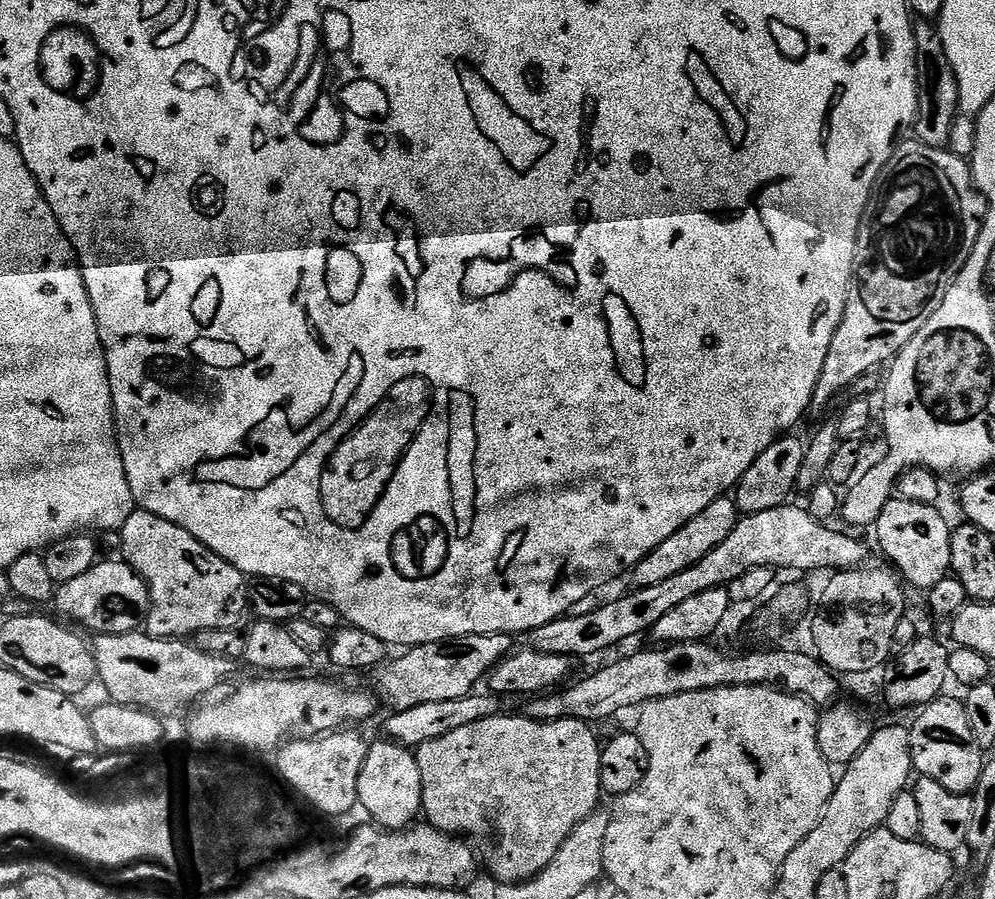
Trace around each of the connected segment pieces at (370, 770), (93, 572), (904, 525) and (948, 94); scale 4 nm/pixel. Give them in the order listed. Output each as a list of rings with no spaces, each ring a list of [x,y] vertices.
[[[387,738],[373,743],[358,778],[358,794],[359,807],[372,815],[369,816],[371,823],[389,830],[409,827],[422,812],[422,774],[418,770],[415,751]]]
[[[101,559],[90,570],[86,570],[86,574],[70,578],[70,582],[57,587],[54,608],[61,612],[59,615],[65,621],[73,620],[68,622],[81,624],[76,626],[89,628],[92,634],[113,636],[135,632],[148,618],[148,587],[144,579],[123,559]]]
[[[893,498],[881,510],[880,517],[876,520],[876,540],[880,543],[881,550],[888,555],[887,563],[899,573],[905,585],[913,584],[916,588],[927,590],[938,586],[938,582],[949,579],[952,570],[950,538],[953,525],[948,524],[940,510],[934,504]]]
[[[920,22],[914,27],[914,50],[916,51],[916,81],[918,82],[918,106],[914,121],[915,139],[931,148],[947,148],[950,126],[954,126],[960,107],[958,82],[946,58],[946,46],[942,46],[940,29],[935,23]]]

